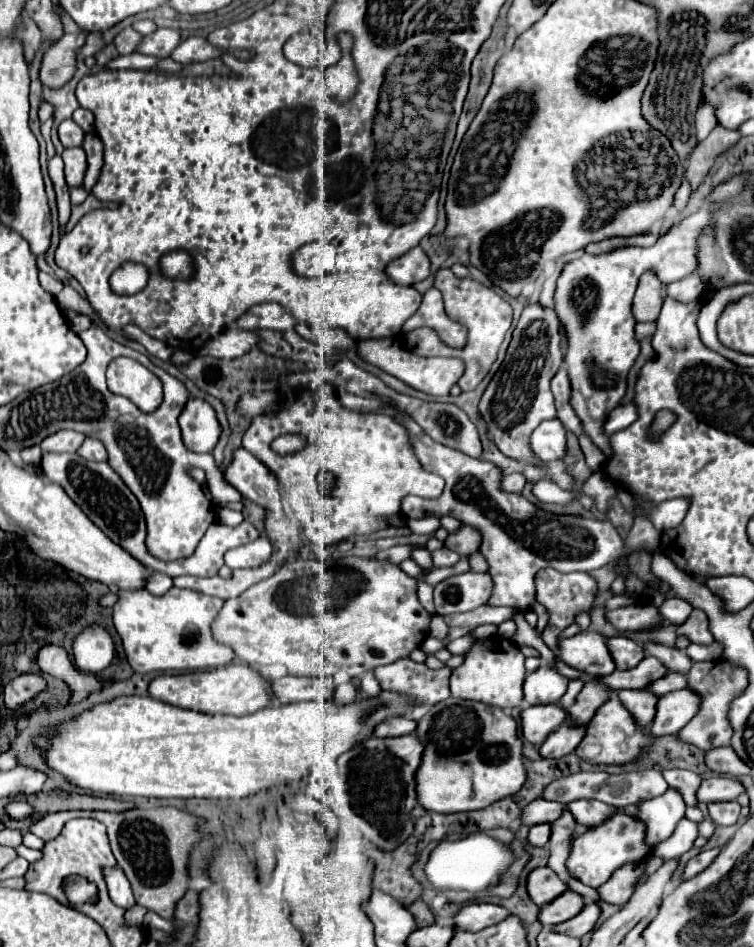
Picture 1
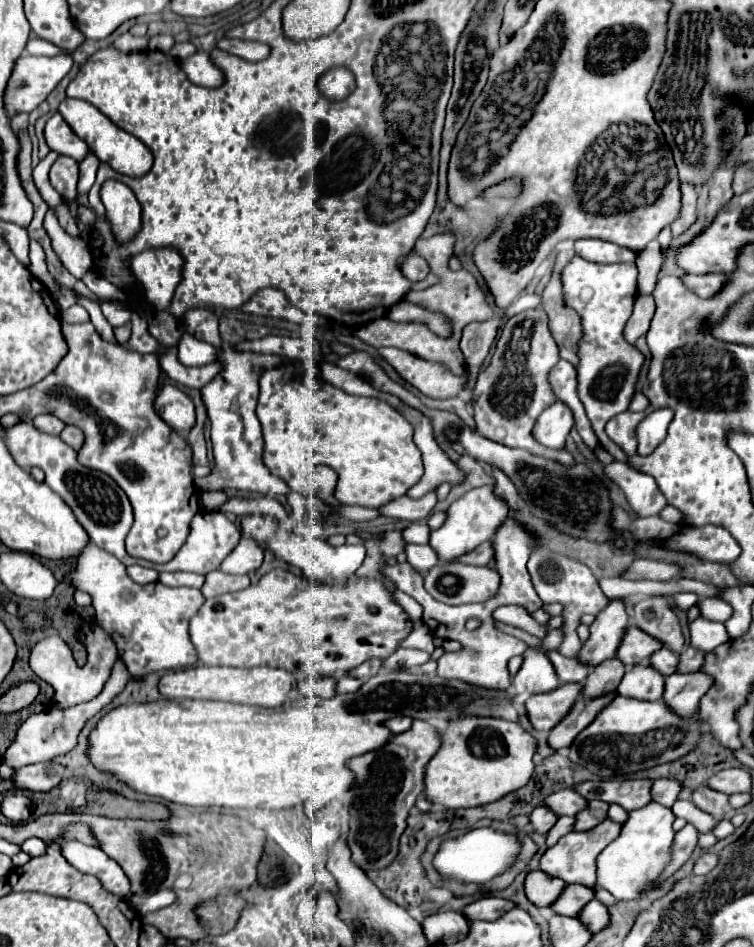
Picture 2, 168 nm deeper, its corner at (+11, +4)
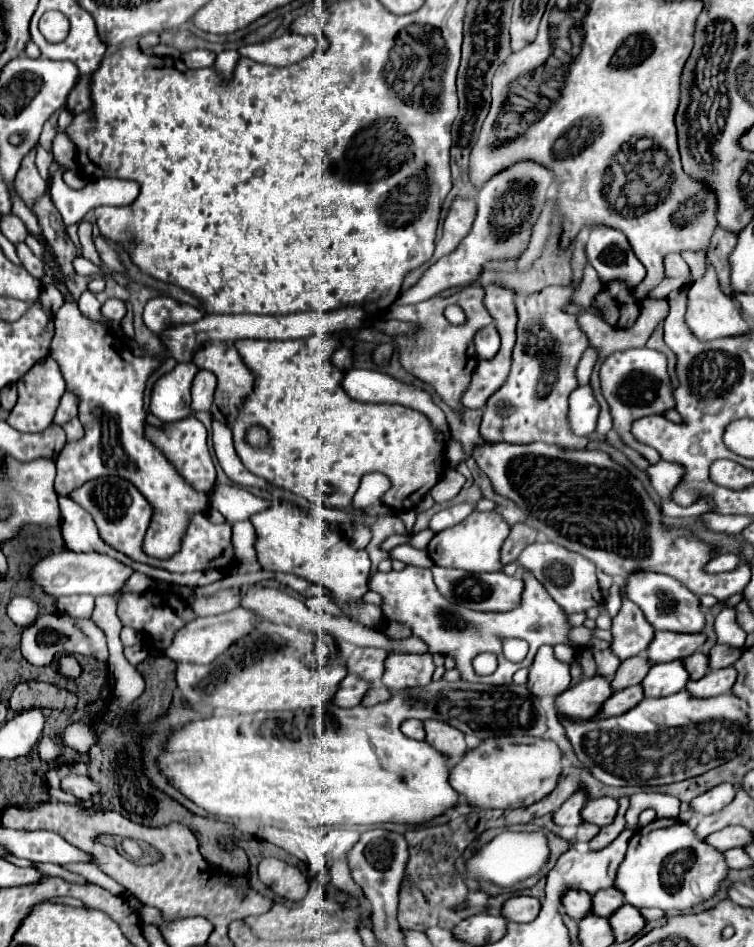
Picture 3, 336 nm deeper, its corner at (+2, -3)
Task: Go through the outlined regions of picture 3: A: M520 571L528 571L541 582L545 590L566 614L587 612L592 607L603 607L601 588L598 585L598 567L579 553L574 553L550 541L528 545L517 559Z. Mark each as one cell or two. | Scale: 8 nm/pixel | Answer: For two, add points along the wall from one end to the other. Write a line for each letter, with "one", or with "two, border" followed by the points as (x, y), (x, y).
A: one

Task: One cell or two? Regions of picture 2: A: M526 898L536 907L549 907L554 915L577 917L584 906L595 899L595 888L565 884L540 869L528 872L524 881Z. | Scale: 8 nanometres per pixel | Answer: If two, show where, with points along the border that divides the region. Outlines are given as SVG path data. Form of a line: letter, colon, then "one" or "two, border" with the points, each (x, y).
A: two, border (565, 884), (562, 891), (549, 906)

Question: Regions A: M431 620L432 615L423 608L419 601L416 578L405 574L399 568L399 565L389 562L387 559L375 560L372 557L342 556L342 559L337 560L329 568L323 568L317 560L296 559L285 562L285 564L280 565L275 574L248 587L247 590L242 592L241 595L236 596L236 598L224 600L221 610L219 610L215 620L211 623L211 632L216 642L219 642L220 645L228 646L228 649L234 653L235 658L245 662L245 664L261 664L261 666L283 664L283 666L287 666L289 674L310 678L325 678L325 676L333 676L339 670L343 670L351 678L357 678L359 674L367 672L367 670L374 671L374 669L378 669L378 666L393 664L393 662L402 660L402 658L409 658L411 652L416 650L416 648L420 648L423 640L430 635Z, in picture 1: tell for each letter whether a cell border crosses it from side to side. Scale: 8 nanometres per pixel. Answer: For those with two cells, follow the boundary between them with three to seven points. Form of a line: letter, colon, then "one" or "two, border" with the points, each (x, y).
A: one

